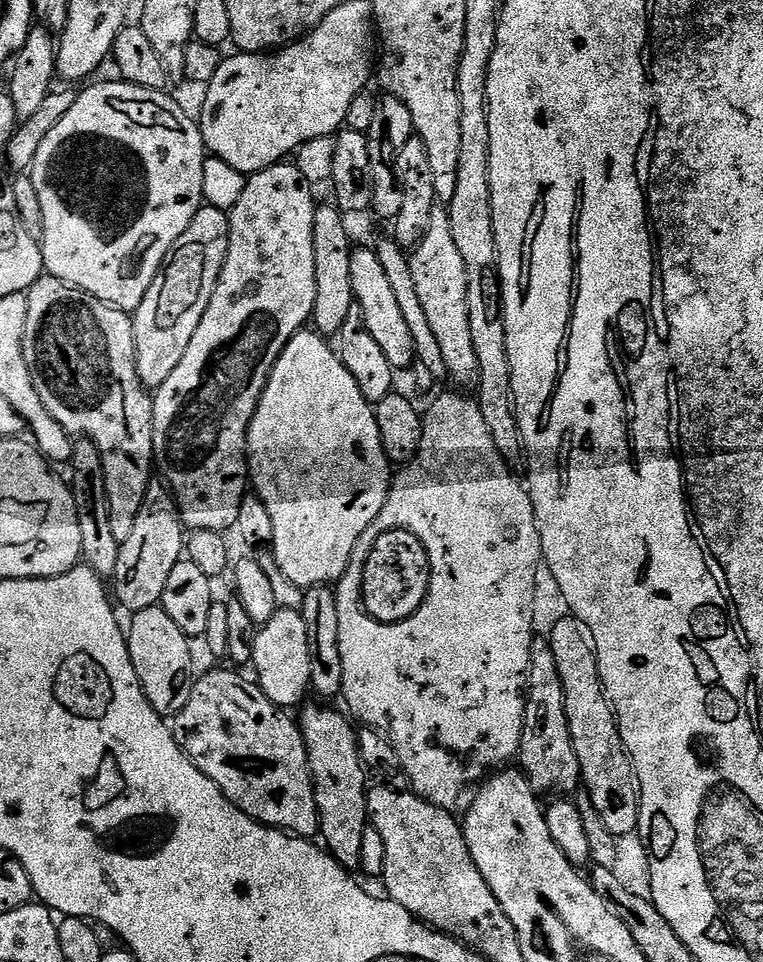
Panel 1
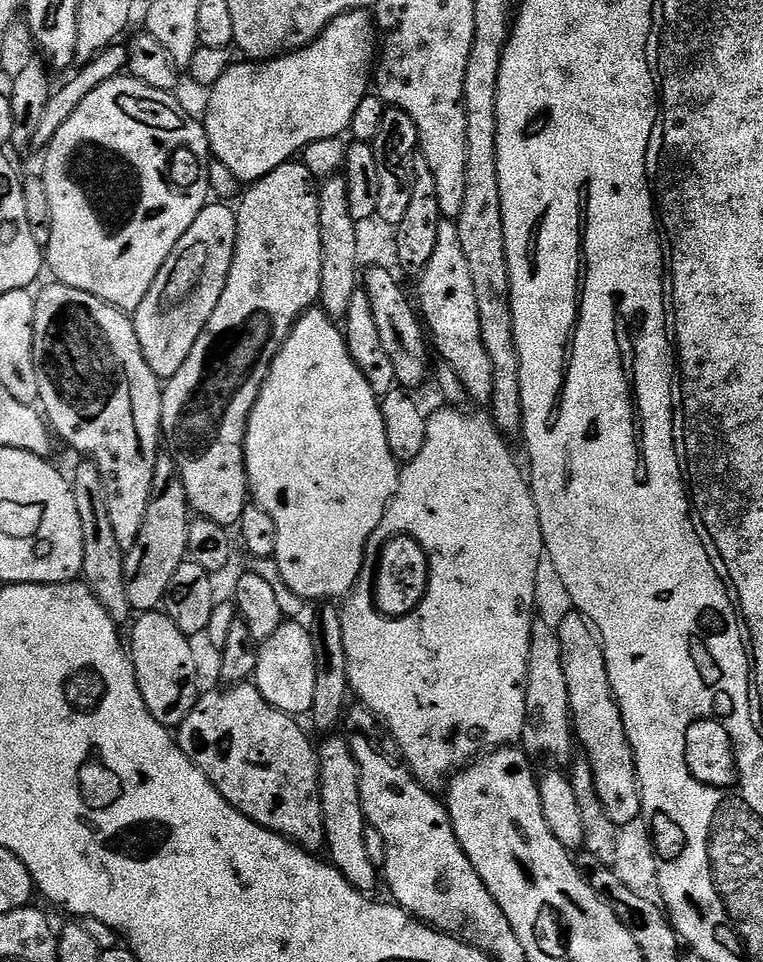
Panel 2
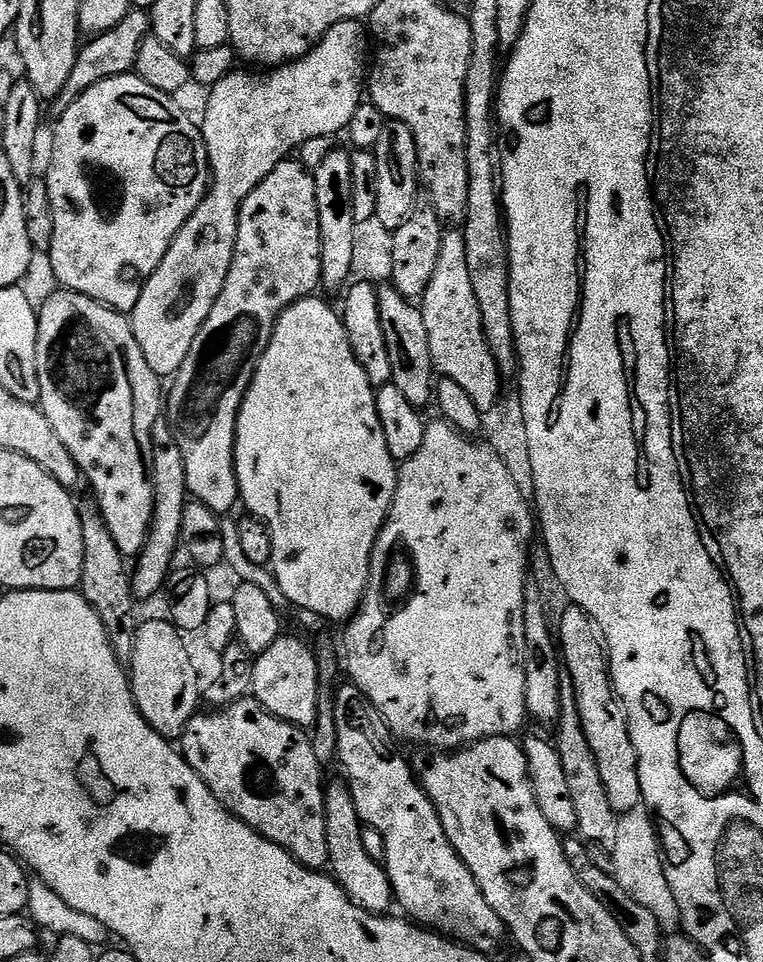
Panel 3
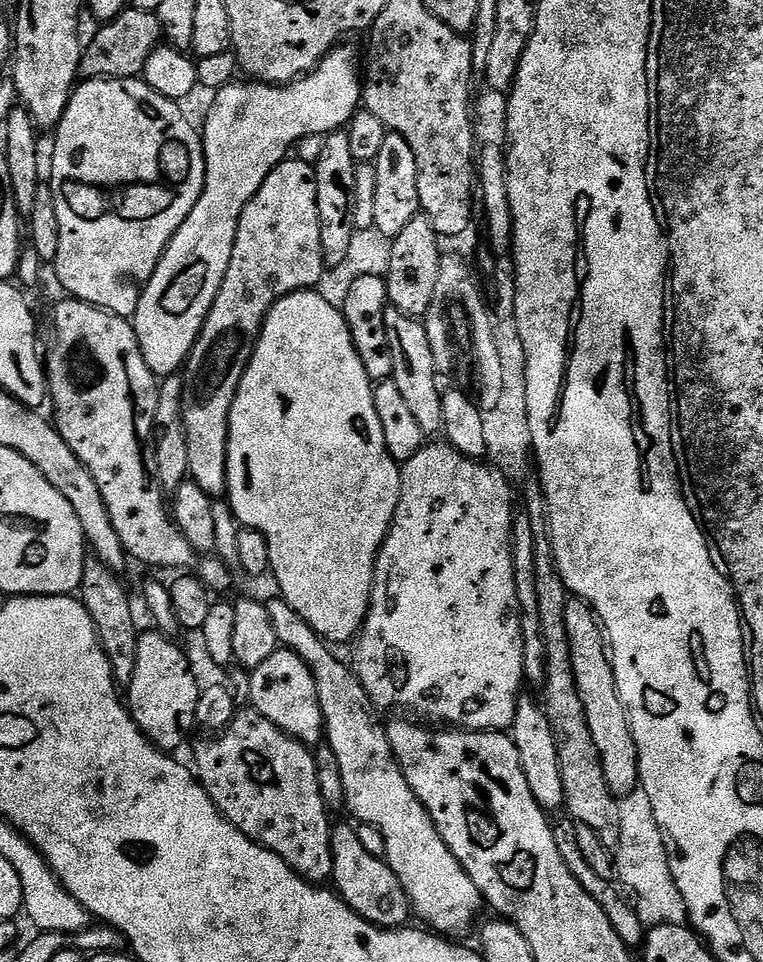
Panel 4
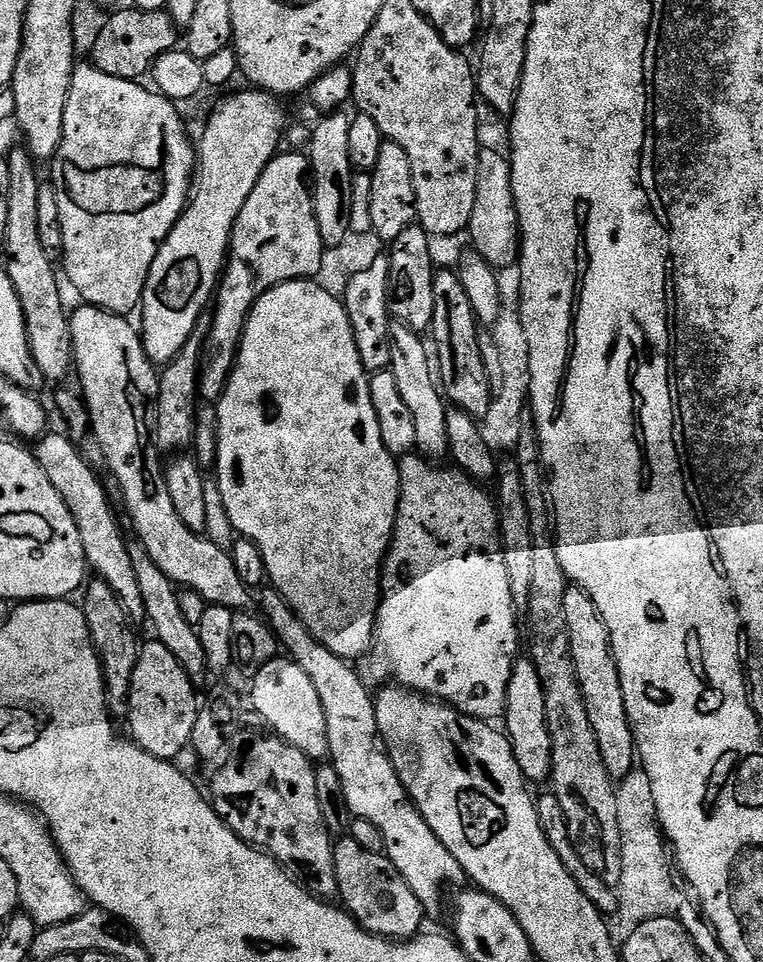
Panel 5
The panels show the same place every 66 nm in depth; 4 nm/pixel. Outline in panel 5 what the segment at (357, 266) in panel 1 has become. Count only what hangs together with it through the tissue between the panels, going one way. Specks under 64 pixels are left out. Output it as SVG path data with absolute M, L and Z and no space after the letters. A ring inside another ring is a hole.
M399 322L392 324L390 338L392 339L392 367L390 371L394 374L394 379L398 381L398 391L402 393L402 399L410 409L411 416L414 417L414 431L418 433L416 448L419 455L429 461L439 461L439 456L442 458L448 456L448 439L446 438L448 408L434 383L434 364L430 359L429 345L427 343L424 345L420 341L422 340L421 333L415 332L406 324Z

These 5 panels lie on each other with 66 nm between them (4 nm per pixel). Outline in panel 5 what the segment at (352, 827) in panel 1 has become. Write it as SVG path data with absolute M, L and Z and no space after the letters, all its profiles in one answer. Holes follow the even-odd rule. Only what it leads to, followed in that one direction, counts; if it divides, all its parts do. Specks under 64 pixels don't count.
M350 838L337 839L332 853L339 899L344 899L343 907L360 927L374 936L397 942L410 940L423 929L420 927L424 924L426 913L422 902L414 898L414 890L406 886L402 874L398 874L387 855L362 850L362 846Z

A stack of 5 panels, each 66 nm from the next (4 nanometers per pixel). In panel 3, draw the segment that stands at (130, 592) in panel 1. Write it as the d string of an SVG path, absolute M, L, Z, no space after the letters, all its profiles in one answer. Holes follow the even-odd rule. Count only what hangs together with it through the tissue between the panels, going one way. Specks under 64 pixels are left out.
M161 418L156 421L152 431L152 449L154 450L154 462L152 463L154 514L144 548L139 556L135 557L134 567L130 572L132 594L140 602L158 595L159 592L161 595L162 589L167 585L169 575L174 568L172 559L176 556L176 548L178 552L181 547L182 514L190 499L186 482L186 462L182 462L182 450L178 450L176 439L172 437L172 428L167 419Z

